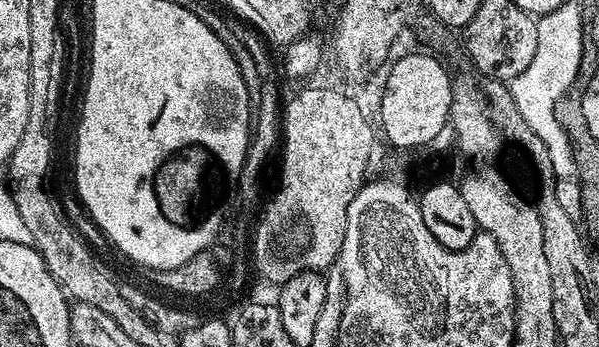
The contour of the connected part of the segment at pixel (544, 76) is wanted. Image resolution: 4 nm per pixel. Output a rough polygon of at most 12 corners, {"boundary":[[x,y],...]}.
{"boundary":[[567,23],[509,81],[558,180],[575,175],[559,102],[576,81],[583,23]]}

